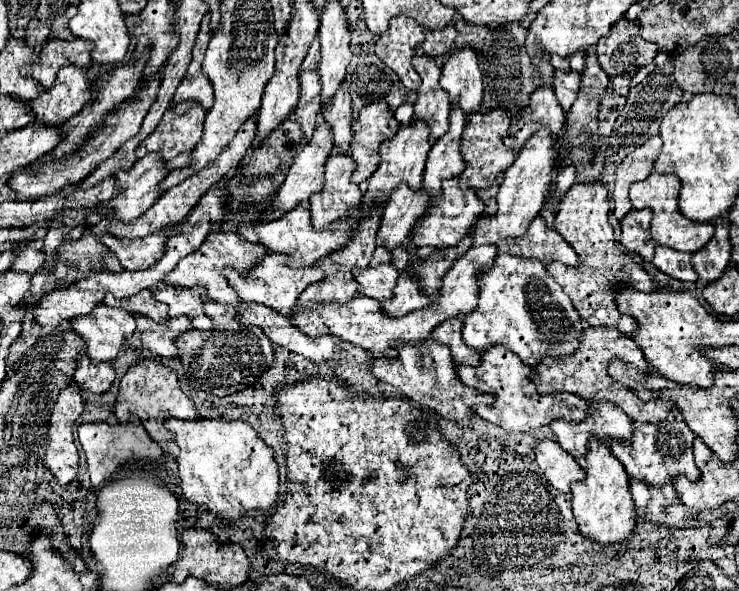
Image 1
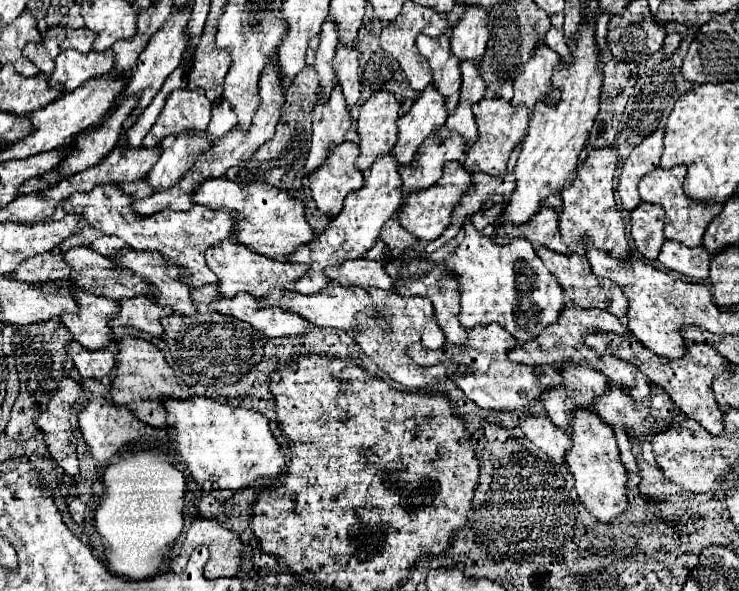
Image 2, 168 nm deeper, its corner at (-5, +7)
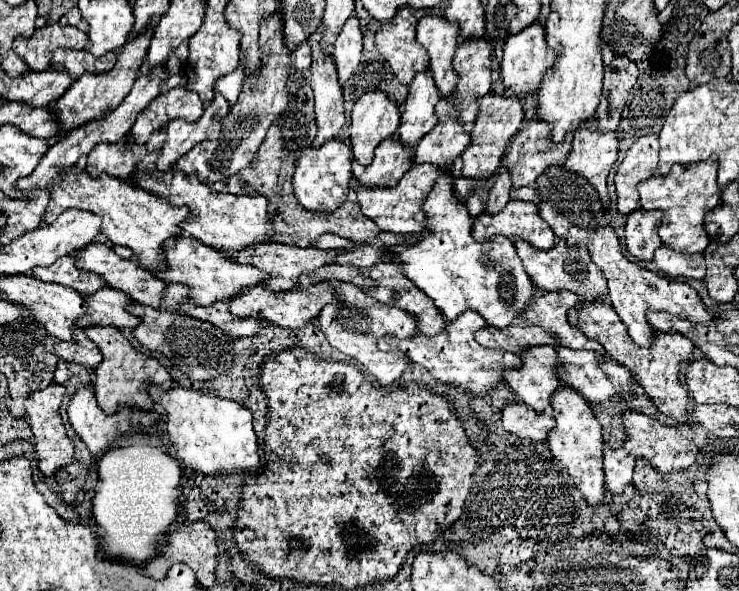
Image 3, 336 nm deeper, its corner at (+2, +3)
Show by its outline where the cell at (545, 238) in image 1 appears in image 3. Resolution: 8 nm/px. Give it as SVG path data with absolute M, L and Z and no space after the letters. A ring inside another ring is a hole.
M509 199L505 209L495 215L481 211L473 219L471 233L477 241L485 241L493 235L505 235L511 241L521 237L543 251L551 249L555 243L553 229L539 217L537 205L519 199Z

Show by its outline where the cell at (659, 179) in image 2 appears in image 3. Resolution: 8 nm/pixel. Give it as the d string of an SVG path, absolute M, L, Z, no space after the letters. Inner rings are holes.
M711 157L699 165L673 165L669 175L653 175L641 185L637 185L643 209L661 209L663 221L659 227L659 237L665 245L683 253L703 253L709 245L709 235L703 227L703 217L711 211L719 197L721 187L717 185L717 157Z

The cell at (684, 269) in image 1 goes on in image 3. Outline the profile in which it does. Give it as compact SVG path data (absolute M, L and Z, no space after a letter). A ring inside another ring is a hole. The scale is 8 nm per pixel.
M661 245L655 251L655 265L661 273L671 277L691 277L691 279L703 279L705 277L705 257L701 253L689 255L675 251L667 245Z

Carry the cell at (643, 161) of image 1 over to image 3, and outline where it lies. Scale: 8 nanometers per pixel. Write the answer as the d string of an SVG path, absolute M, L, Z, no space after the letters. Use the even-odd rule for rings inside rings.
M657 135L639 137L627 151L625 159L617 167L615 187L617 187L617 209L621 215L629 215L639 209L637 185L657 171L659 159L659 139Z

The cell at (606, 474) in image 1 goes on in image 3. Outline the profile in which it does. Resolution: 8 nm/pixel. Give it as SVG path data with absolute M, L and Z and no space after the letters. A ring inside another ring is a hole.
M559 387L551 397L551 409L555 417L555 427L547 437L547 445L557 461L565 465L569 475L573 477L577 489L585 495L589 505L599 505L605 493L603 481L603 435L601 425L595 419L587 401L571 387Z

